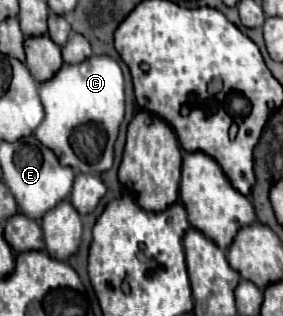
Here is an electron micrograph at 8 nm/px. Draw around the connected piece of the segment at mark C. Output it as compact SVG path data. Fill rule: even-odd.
M92 55L90 59L76 63L76 65L66 63L50 81L42 83L40 99L42 99L46 117L34 133L38 137L38 141L42 145L50 147L58 155L62 165L68 165L74 171L80 171L80 173L108 171L114 163L114 141L118 135L118 127L124 119L124 79L122 79L120 65L106 55L104 57ZM86 123L98 123L98 125L106 127L106 135L108 135L106 149L102 153L102 159L96 165L88 165L86 161L82 161L70 145L70 137L72 137L74 129L78 125L86 125Z

